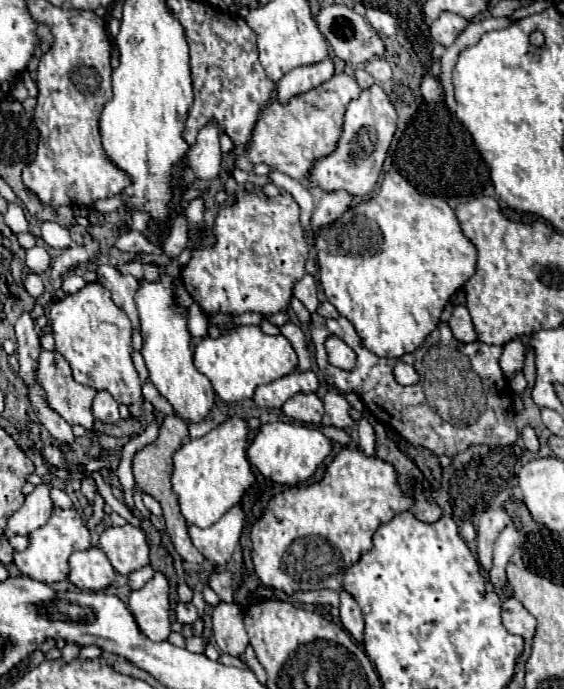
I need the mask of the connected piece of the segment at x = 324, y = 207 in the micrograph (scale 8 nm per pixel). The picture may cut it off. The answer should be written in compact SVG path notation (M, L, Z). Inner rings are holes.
M343 189L341 191L333 191L333 193L325 193L319 201L319 205L315 207L315 213L311 217L311 223L313 223L313 231L315 235L319 235L319 231L327 225L331 225L333 221L337 221L345 209L349 209L351 205L351 195L345 193Z

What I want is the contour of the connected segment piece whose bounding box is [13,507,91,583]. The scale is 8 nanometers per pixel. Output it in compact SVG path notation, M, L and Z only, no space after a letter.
M53 509L49 521L31 533L31 543L23 553L15 553L13 563L17 569L37 581L43 583L55 583L65 581L69 575L69 555L73 551L85 551L91 547L91 533L85 527L81 515L75 509Z

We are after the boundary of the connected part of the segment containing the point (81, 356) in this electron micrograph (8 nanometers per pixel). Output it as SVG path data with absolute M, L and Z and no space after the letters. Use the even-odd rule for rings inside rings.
M87 283L81 291L49 305L51 327L57 351L71 365L73 377L81 385L109 391L119 403L141 401L141 379L131 361L131 321L113 303L111 293L99 283Z

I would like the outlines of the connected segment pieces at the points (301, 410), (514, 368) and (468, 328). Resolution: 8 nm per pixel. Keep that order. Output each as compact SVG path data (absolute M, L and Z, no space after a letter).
M297 393L283 405L283 411L287 417L301 423L319 423L323 417L323 403L315 393Z
M515 339L509 341L503 349L503 357L501 357L501 369L505 373L507 379L513 379L517 371L523 369L523 361L525 361L525 345Z
M459 305L459 307L453 309L453 315L449 319L449 327L451 327L455 339L459 339L459 341L463 341L463 343L477 341L475 327L473 327L471 315L469 315L469 311L467 311L465 305Z

